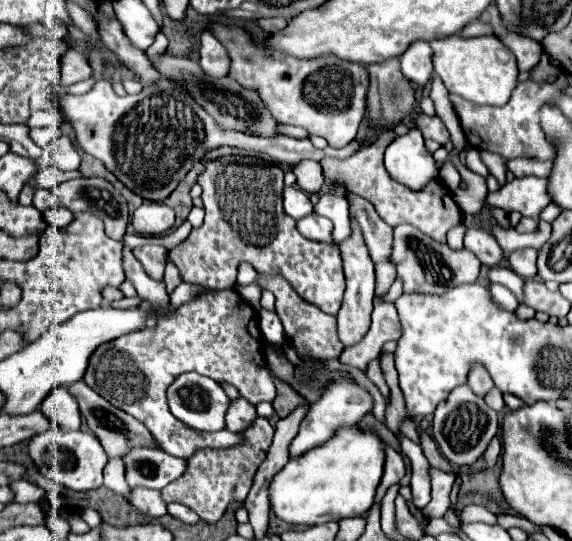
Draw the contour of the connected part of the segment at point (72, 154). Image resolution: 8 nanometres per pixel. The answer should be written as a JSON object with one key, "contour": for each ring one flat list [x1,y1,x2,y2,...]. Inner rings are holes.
{"contour":[[58,135,52,143,52,163,62,171,72,171,80,167,80,155,66,135]]}

